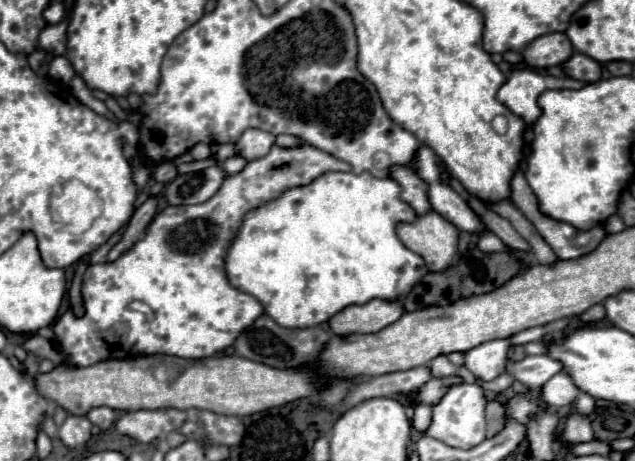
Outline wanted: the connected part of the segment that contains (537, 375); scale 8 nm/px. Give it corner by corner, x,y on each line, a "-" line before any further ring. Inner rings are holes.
548,354
526,356
520,362
510,362
510,366
512,366
514,378
526,384
528,388
540,388
544,382
548,382
554,374
562,372
564,368
560,360
554,360

